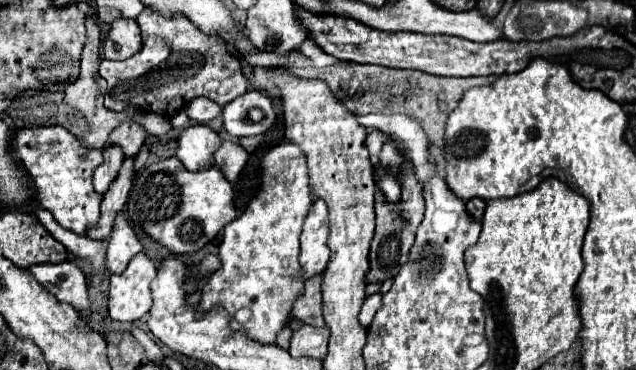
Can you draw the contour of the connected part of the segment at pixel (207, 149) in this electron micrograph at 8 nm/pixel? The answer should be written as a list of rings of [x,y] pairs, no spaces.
[[[206,124],[190,126],[178,136],[176,158],[186,170],[208,170],[214,166],[214,152],[220,148],[220,136]]]

